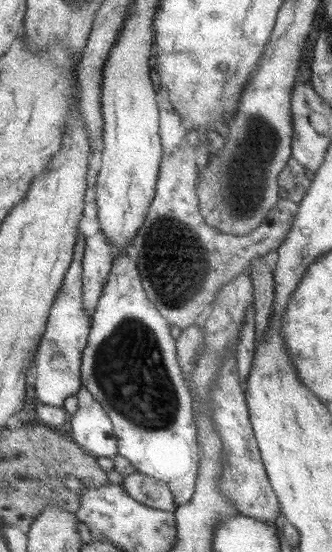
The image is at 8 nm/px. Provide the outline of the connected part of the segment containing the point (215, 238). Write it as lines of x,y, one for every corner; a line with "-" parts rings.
192,131
184,141
184,147
178,147
172,157
162,159
156,201
150,207
148,221
136,235
134,247
130,247
130,257
140,265
148,299
154,301
164,317
182,331
190,329
198,321
200,313
218,301
218,295
224,291
224,287
248,271
258,257
278,251
284,245
300,211
296,201
282,199
272,209
264,225
250,235
226,235
216,231
206,223
200,211
202,203
196,183
198,145
200,135

